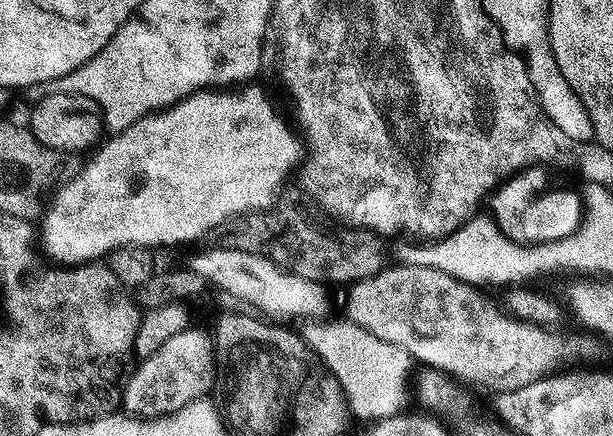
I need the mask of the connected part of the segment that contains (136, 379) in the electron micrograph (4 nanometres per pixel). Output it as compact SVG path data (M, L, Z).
M190 329L179 333L157 349L155 353L144 356L140 360L141 363L133 371L133 376L125 383L125 392L121 395L121 403L126 412L130 416L138 419L158 419L160 415L170 415L179 409L183 409L183 405L187 405L191 401L200 399L210 394L209 390L215 387L215 356L213 354L213 343L208 334L205 335L196 329Z

